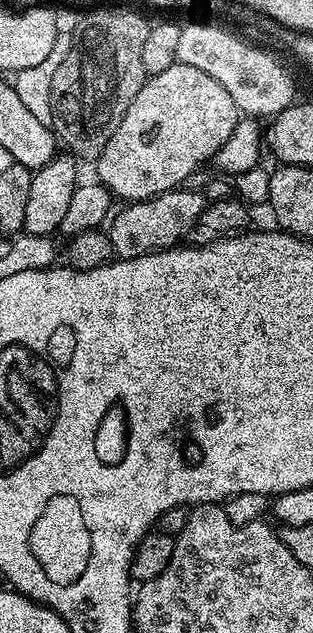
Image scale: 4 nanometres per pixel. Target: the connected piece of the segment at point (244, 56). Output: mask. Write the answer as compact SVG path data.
M193 21L190 25L187 25L187 23L182 24L179 33L178 62L191 67L199 67L199 71L211 75L211 79L218 81L227 93L231 95L231 99L237 105L238 110L250 118L257 119L267 115L266 118L271 119L284 111L288 105L294 104L292 75L265 50L267 48L250 40L245 40L244 37L234 32L232 28L226 28L224 29L221 25L208 25L205 21Z

